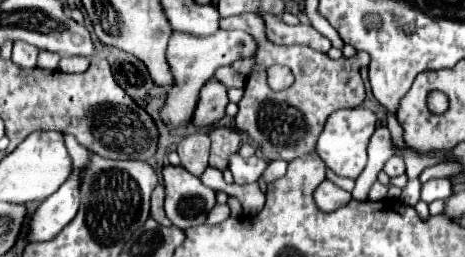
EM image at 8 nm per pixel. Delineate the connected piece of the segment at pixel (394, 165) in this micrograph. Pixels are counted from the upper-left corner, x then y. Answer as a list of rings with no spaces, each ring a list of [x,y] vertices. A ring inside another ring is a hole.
[[[397,154],[397,156],[393,156],[387,164],[385,164],[385,168],[383,168],[391,178],[395,178],[395,176],[401,176],[401,174],[405,174],[405,162],[403,162],[403,158]]]

